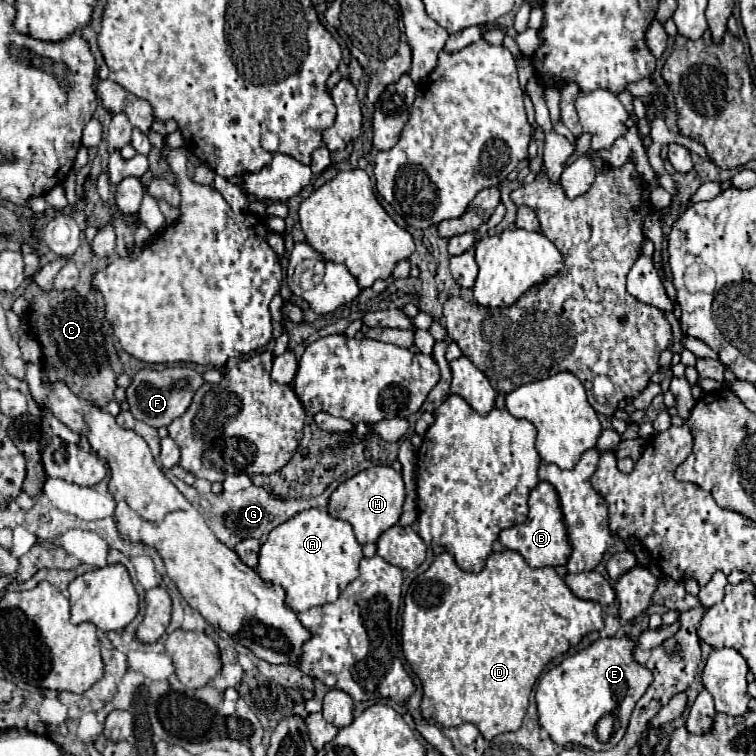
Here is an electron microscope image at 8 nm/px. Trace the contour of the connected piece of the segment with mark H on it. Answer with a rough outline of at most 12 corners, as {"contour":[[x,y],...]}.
{"contour":[[392,466],[342,482],[328,514],[358,544],[398,524],[406,488]]}

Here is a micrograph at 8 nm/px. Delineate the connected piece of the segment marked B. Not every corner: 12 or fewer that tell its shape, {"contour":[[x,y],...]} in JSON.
{"contour":[[538,482],[528,518],[498,540],[530,566],[566,564],[570,544],[554,486]]}

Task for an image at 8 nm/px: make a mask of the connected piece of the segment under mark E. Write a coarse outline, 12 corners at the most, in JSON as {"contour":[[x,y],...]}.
{"contour":[[600,638],[536,686],[558,746],[612,750],[650,670]]}

